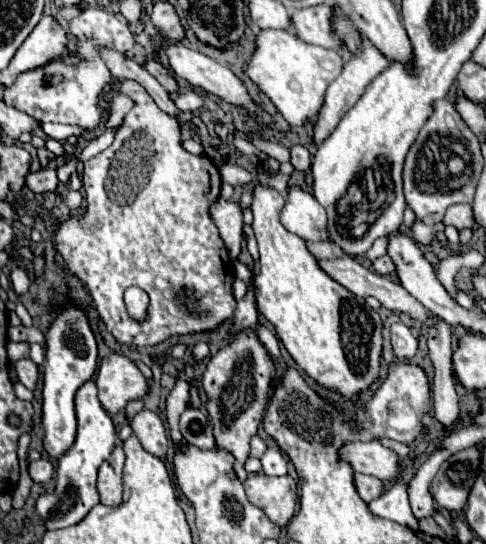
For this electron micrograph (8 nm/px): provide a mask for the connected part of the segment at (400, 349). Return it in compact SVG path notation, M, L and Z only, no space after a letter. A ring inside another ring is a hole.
M396 322L390 326L392 336L392 348L398 360L410 360L418 350L418 340L412 336L410 328L402 322Z

